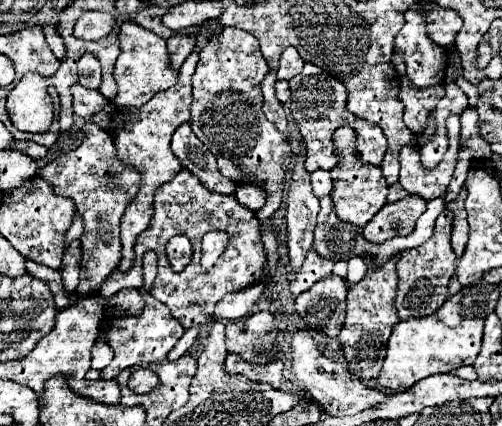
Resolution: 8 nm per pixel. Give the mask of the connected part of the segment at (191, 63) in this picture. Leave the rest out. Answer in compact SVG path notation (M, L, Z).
M204 22L200 26L200 36L196 40L196 48L192 50L192 54L184 60L182 70L180 70L180 78L176 82L176 86L162 90L158 94L152 96L150 102L146 102L144 106L136 106L136 108L116 108L116 112L112 114L112 120L116 122L112 132L114 132L114 146L116 146L116 154L120 158L120 162L124 166L136 168L140 172L140 190L138 194L132 198L132 202L128 204L126 212L122 214L122 222L120 222L120 240L122 240L122 260L120 260L120 268L128 270L132 266L134 260L134 240L140 232L144 232L148 228L150 216L154 212L152 202L154 202L154 192L156 186L168 182L180 168L182 164L178 162L178 158L172 154L170 150L170 138L174 134L174 130L190 120L190 104L192 104L192 74L196 70L196 58L198 58L198 50L202 50L206 46L208 40L208 32L210 32L210 24Z

